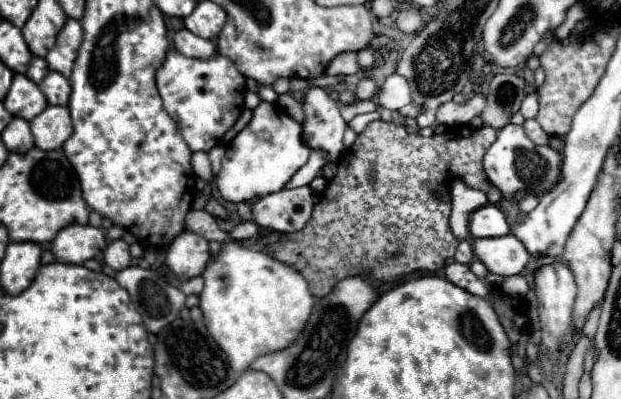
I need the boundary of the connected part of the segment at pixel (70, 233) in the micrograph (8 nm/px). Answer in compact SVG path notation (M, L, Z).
M69 225L61 229L51 245L57 263L81 265L105 247L105 233L91 225Z

